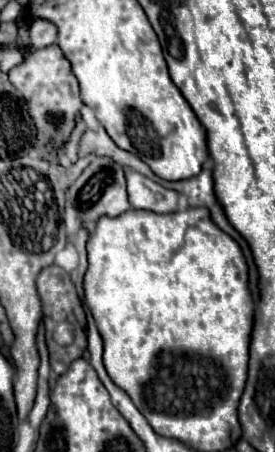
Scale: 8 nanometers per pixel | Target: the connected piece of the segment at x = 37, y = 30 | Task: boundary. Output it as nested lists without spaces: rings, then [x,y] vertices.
[[[34,20],[30,26],[30,44],[34,50],[52,46],[56,42],[56,26],[46,20]]]

